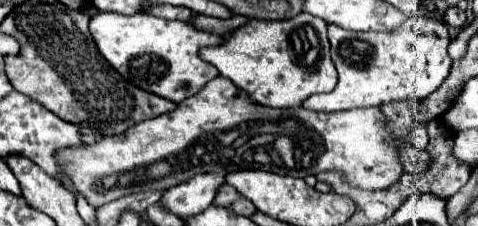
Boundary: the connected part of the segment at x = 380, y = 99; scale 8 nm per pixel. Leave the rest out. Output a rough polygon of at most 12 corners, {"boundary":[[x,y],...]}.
{"boundary":[[444,22],[328,26],[338,84],[304,108],[424,100],[450,72]]}

